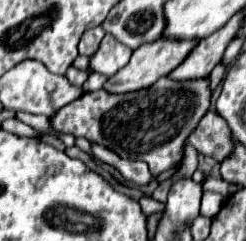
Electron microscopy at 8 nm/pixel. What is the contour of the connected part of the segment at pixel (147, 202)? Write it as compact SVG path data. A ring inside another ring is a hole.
M143 196L139 200L140 206L142 208L142 211L147 215L151 215L155 212L162 212L165 208L164 203L160 203L156 200L154 200L152 197Z

